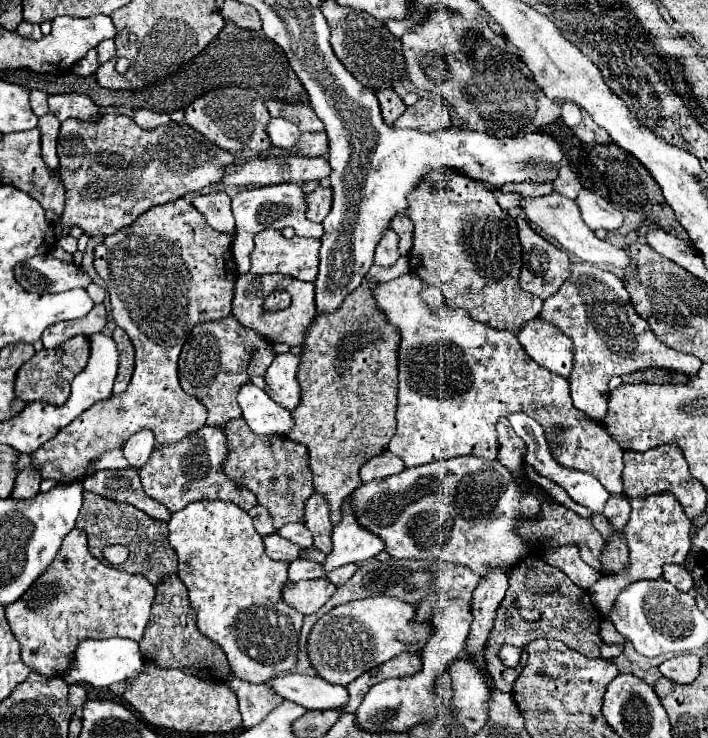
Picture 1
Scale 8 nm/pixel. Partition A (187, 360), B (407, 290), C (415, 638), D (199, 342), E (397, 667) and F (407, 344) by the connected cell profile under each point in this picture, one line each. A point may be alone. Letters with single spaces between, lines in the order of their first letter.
A D
B F
C
E

